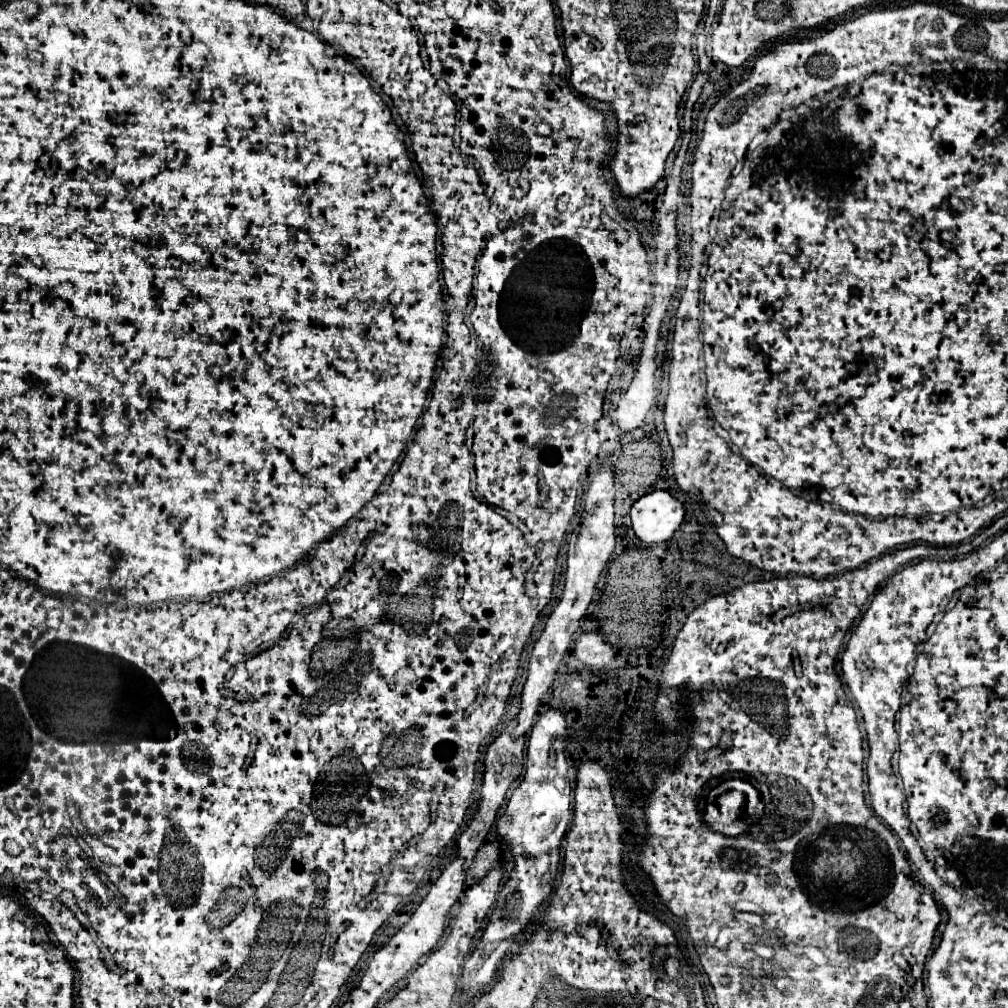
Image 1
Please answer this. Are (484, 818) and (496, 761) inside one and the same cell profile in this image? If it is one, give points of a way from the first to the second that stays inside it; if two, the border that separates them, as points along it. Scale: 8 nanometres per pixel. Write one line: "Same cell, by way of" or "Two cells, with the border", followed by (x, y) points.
Same cell, by way of (491, 789)

